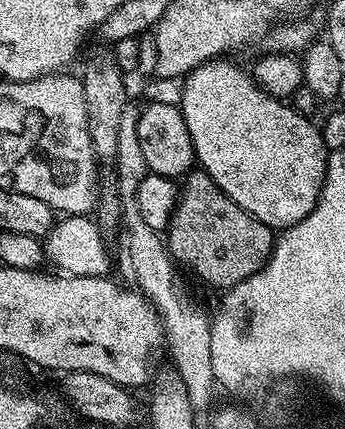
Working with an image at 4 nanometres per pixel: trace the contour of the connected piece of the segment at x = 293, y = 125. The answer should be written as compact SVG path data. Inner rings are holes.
M219 57L213 61L207 61L200 66L195 67L189 75L185 76L182 87L182 100L180 106L182 116L188 125L188 133L192 137L192 145L194 146L194 158L197 166L201 170L208 172L212 177L212 181L216 181L216 185L220 185L220 189L224 189L224 193L228 197L232 197L232 201L236 201L236 205L240 205L240 209L244 209L252 217L256 217L261 223L266 223L271 229L285 229L291 227L294 223L304 221L304 217L308 213L312 213L312 209L316 205L316 201L322 192L322 182L326 179L326 160L328 152L324 141L322 140L321 130L317 126L314 127L307 116L300 114L289 102L274 99L268 93L264 93L258 84L254 82L253 74L249 70L241 71L234 63L225 63L225 58Z

